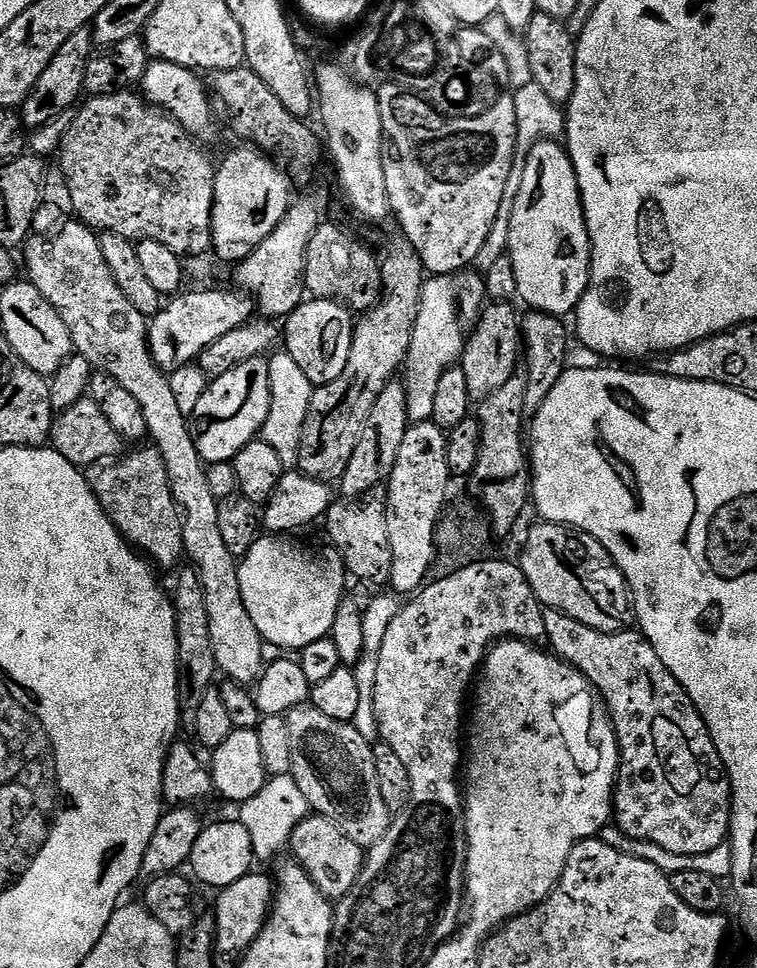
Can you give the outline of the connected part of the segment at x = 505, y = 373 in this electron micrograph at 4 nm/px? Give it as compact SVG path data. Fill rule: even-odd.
M498 300L485 303L480 317L474 321L473 330L464 341L464 352L458 367L466 374L466 390L470 390L473 401L490 398L494 390L506 386L512 376L517 375L522 364L522 316L516 313L515 303Z

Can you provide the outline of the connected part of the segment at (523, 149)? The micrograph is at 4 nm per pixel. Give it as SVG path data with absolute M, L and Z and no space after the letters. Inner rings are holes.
M530 84L512 92L514 98L514 114L516 115L516 156L512 160L510 178L506 182L506 190L502 194L502 206L498 206L498 218L494 226L490 226L490 235L482 242L482 250L478 254L475 267L483 270L494 266L498 258L505 256L510 242L510 214L514 214L514 198L518 198L518 189L522 186L522 170L526 170L526 158L538 141L549 138L560 138L566 132L566 112L561 105L554 103L542 90L542 86Z

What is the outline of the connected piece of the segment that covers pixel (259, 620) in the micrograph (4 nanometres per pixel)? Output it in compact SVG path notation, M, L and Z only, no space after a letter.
M284 534L261 535L239 561L238 582L242 586L242 602L246 602L246 611L250 613L254 626L258 626L258 634L264 643L299 650L310 646L310 642L325 639L331 633L334 614L338 614L340 601L346 596L346 569L339 556L323 556L322 553L315 552L304 544L295 544L292 540L295 539Z

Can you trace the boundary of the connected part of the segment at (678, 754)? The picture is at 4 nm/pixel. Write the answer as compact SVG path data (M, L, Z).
M553 608L544 614L544 634L551 651L576 668L600 693L620 743L620 772L616 776L614 824L630 838L662 846L673 854L707 854L726 843L732 827L732 784L714 746L714 738L686 690L662 666L662 658L639 631L599 632Z

